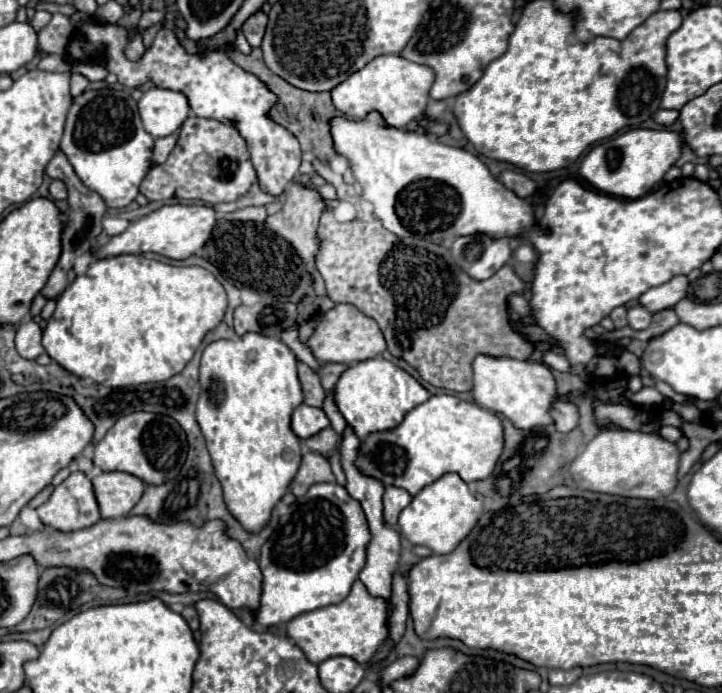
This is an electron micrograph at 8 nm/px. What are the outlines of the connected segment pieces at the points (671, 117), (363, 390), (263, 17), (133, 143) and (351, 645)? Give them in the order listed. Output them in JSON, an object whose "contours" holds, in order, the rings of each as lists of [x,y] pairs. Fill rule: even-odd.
{"contours":[[[[659,109],[659,111],[655,113],[655,121],[657,121],[659,125],[663,125],[663,127],[671,127],[671,125],[677,121],[677,117],[679,117],[679,111]]],[[[383,357],[357,361],[341,373],[337,385],[333,387],[333,401],[357,437],[397,427],[409,409],[417,407],[429,397],[431,393],[417,379]]],[[[259,9],[257,13],[253,13],[245,23],[243,23],[243,33],[249,41],[251,47],[259,47],[261,45],[261,39],[263,39],[263,33],[265,33],[265,27],[267,27],[267,13],[263,9]]],[[[87,89],[67,113],[61,151],[67,155],[77,177],[99,193],[111,209],[127,207],[139,193],[139,183],[151,165],[153,137],[143,129],[137,103],[127,91]]],[[[355,581],[351,593],[341,603],[301,613],[293,621],[289,621],[287,635],[315,665],[337,655],[347,655],[363,665],[387,639],[387,603],[383,599],[371,597],[365,585],[361,581]]]]}

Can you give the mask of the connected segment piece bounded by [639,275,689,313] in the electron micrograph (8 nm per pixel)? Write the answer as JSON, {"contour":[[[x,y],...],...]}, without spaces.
{"contour":[[[677,275],[671,281],[645,291],[639,297],[639,303],[645,305],[651,313],[657,313],[657,311],[669,309],[677,301],[681,301],[687,295],[687,287],[689,287],[689,279],[685,275]]]}

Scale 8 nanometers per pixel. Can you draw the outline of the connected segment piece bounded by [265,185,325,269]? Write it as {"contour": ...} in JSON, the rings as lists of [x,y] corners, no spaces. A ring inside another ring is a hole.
{"contour":[[[289,185],[283,207],[275,215],[269,215],[265,225],[269,229],[273,229],[277,235],[285,237],[295,247],[295,251],[301,255],[301,259],[307,263],[307,267],[313,269],[313,257],[315,257],[317,245],[319,245],[319,241],[317,241],[317,221],[319,221],[319,215],[323,211],[325,211],[325,203],[321,201],[321,197],[315,191],[305,189],[301,185]]]}

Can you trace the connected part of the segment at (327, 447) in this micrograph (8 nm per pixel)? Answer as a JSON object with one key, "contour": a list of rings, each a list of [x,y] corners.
{"contour":[[[327,427],[323,431],[319,431],[317,435],[309,437],[305,441],[307,449],[313,453],[321,453],[321,455],[329,455],[335,447],[337,447],[337,433],[333,431],[333,427]]]}

